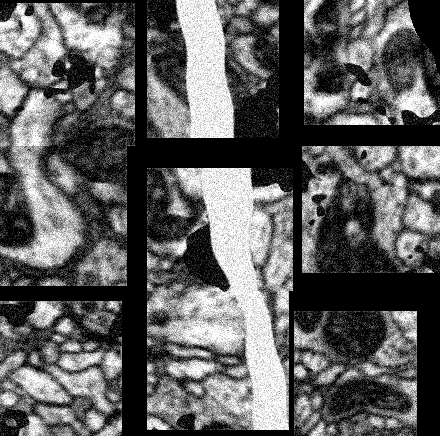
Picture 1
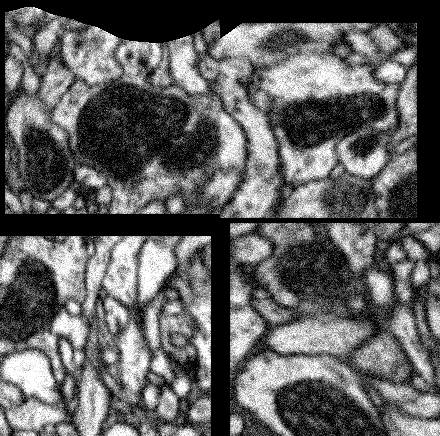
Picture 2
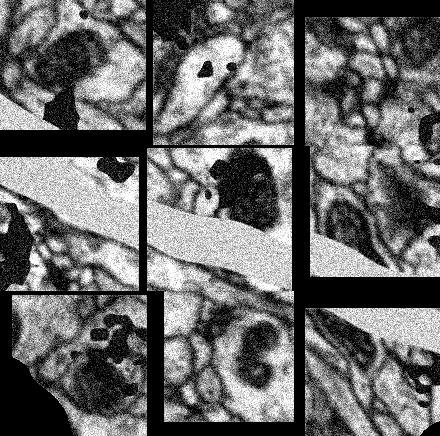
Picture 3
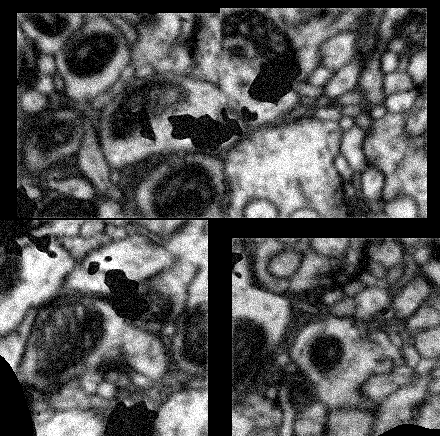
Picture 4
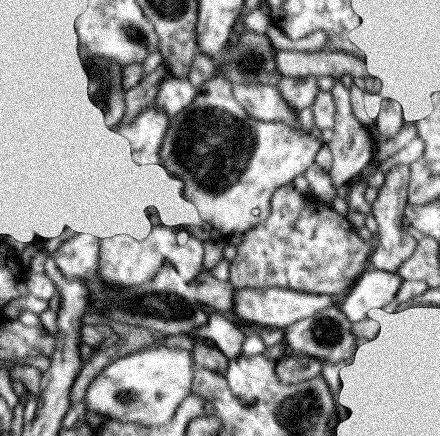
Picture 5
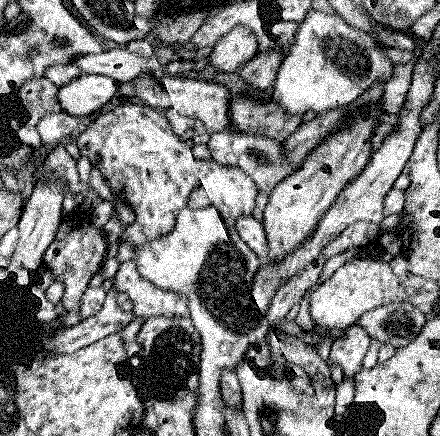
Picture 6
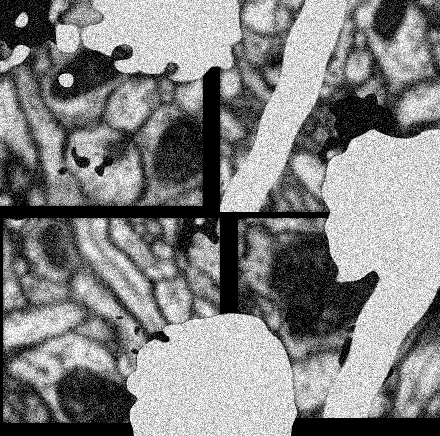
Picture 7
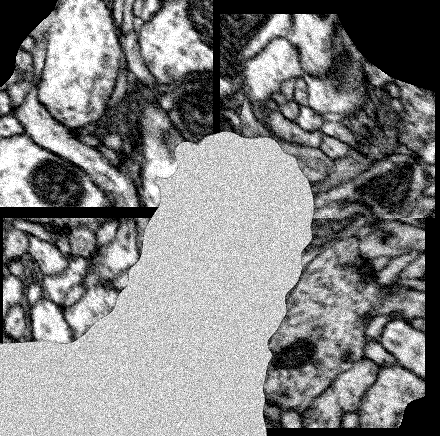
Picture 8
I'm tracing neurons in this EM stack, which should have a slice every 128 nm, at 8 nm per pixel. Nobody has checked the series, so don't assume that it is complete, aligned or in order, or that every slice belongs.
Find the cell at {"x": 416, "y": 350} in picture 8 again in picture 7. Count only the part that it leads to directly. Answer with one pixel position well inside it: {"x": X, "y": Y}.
{"x": 10, "y": 126}

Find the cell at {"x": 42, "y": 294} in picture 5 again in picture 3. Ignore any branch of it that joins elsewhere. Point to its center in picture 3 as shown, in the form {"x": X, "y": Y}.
{"x": 63, "y": 262}

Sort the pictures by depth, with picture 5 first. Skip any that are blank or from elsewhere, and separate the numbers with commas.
5, 6, 3, 7, 2, 1, 4, 8

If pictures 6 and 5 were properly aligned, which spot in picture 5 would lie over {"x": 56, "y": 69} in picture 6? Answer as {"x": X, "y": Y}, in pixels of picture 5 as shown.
{"x": 418, "y": 295}

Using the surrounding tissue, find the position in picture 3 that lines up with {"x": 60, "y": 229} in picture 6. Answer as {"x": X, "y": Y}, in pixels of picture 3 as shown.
{"x": 408, "y": 102}

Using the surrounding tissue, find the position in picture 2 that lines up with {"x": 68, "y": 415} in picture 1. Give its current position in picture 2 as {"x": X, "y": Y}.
{"x": 85, "y": 427}

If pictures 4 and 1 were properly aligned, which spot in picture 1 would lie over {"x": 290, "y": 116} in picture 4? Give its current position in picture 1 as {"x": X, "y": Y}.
{"x": 277, "y": 298}

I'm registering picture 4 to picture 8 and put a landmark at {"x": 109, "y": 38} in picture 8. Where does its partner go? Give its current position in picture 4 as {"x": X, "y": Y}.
{"x": 174, "y": 401}

